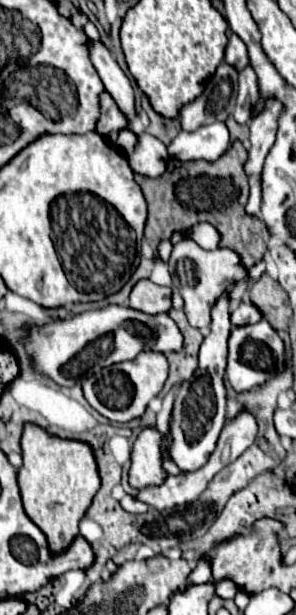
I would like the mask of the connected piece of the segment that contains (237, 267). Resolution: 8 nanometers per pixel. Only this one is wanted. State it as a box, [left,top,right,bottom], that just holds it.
[168,238,250,330]

